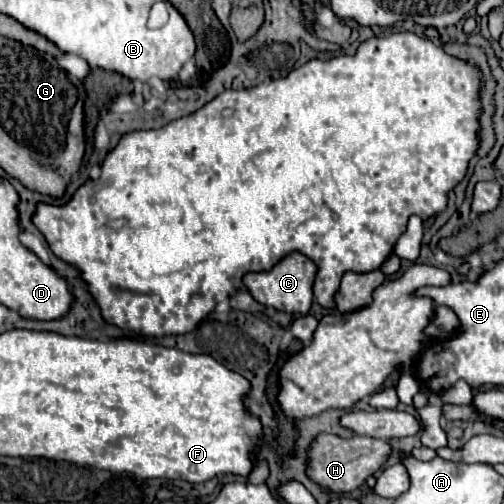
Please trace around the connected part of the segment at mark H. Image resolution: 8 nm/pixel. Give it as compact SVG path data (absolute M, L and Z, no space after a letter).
M319 434L307 452L307 476L319 484L325 492L351 492L365 484L367 476L371 476L389 456L391 446L387 440L369 438L369 436L353 436L341 438L335 434Z

